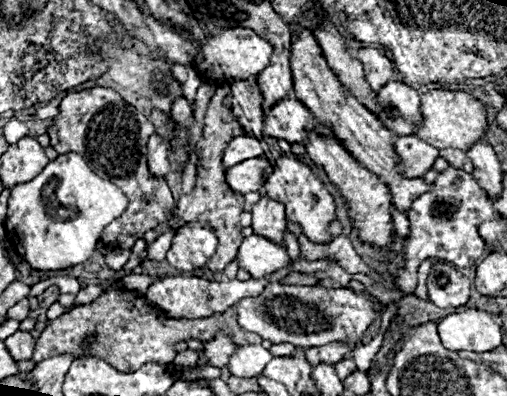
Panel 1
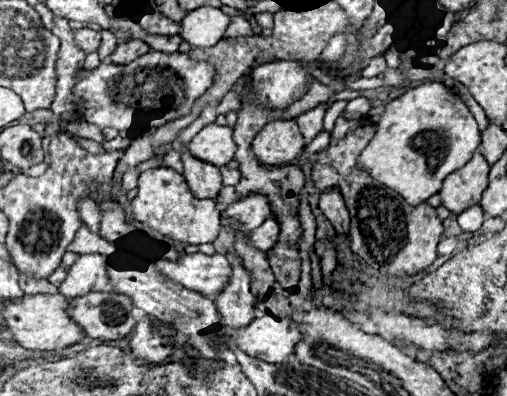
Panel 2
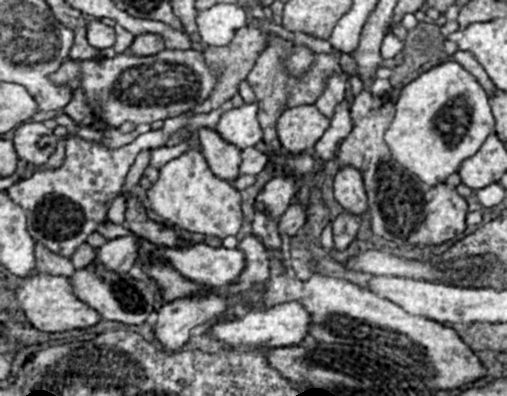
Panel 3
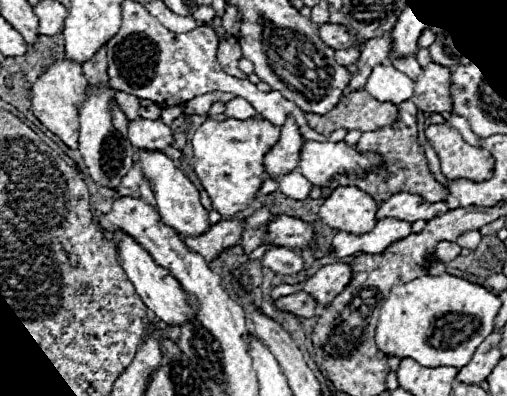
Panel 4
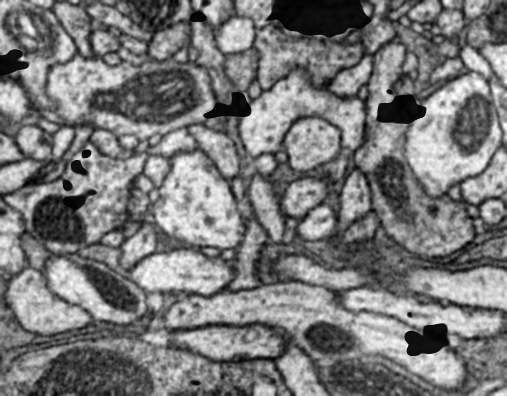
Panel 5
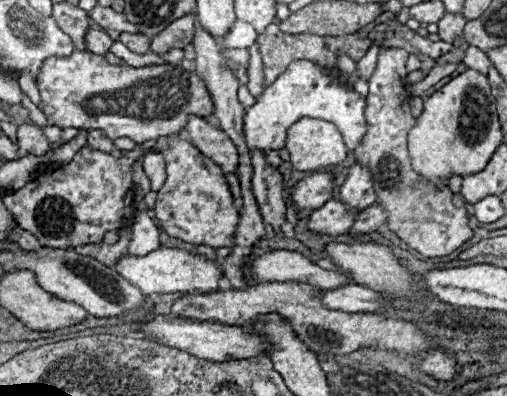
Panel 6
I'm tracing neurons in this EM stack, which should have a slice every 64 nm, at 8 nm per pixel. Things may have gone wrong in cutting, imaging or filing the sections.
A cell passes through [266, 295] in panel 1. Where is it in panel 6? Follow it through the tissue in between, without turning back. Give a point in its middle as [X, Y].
[83, 91]

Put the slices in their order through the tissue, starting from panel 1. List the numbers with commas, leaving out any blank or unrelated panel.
1, 2, 3, 4, 5, 6

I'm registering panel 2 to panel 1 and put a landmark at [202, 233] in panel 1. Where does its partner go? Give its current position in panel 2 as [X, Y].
[268, 157]

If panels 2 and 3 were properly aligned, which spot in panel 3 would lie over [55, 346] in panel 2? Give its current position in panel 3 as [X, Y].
[79, 331]

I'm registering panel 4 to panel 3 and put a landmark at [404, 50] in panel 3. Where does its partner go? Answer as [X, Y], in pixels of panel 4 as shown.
[471, 249]

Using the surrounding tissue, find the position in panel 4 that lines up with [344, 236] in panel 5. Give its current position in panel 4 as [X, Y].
[294, 294]

